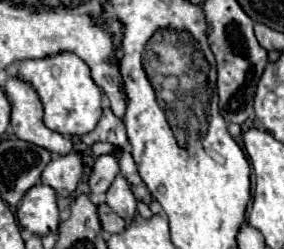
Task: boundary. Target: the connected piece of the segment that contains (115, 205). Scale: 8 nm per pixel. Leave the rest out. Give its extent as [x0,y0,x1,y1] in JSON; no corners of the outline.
[107,174,137,222]

